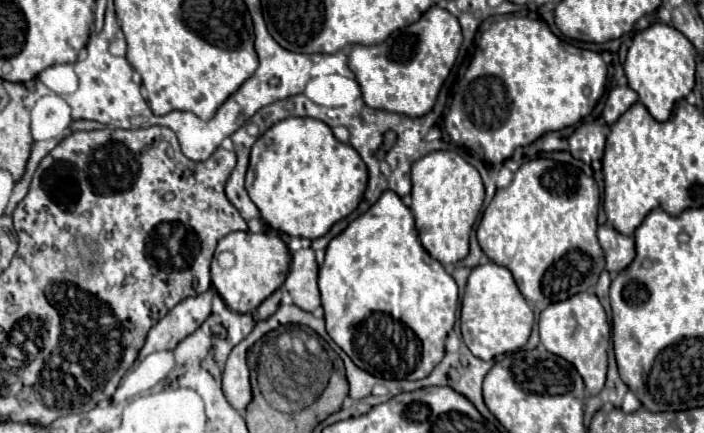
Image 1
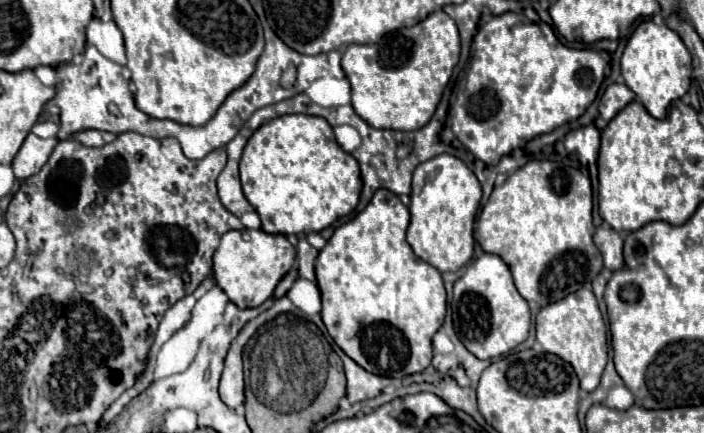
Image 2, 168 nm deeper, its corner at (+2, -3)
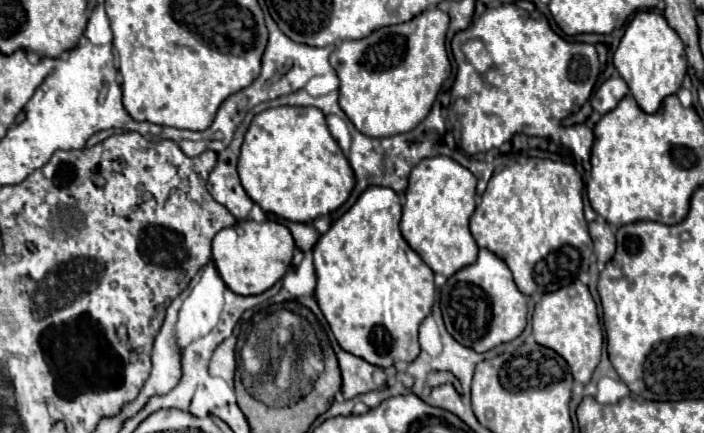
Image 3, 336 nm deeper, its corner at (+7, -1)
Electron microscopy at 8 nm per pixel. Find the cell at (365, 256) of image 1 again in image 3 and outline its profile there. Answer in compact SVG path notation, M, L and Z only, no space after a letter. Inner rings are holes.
M370 186L314 246L316 302L332 334L346 352L380 368L418 358L418 328L436 300L434 272L402 238L400 218L398 194Z

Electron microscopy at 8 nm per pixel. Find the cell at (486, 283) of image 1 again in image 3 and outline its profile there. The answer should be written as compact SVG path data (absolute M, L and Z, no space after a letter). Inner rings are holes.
M486 248L480 250L474 264L464 266L448 278L440 290L440 308L448 334L480 354L512 342L526 328L526 296L516 288L504 260Z

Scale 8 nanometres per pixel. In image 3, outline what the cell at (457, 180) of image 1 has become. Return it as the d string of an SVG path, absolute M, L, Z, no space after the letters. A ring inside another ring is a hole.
M448 156L424 158L412 168L410 174L410 184L406 190L406 202L400 220L402 236L436 274L452 276L456 274L456 270L472 264L478 254L478 246L468 230L474 206L476 178L468 168L460 166Z

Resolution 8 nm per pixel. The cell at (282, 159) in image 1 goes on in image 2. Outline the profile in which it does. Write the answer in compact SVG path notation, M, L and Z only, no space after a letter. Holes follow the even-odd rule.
M283 114L261 124L243 150L239 174L243 194L261 216L263 230L269 234L305 236L309 232L321 232L335 220L351 214L357 208L361 194L357 160L335 142L333 128L325 118L309 114Z

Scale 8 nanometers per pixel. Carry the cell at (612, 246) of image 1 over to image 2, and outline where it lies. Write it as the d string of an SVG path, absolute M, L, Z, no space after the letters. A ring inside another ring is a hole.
M601 224L595 234L593 234L593 240L597 244L597 248L601 250L603 254L603 262L605 262L605 268L609 268L611 272L613 270L619 270L623 266L623 238L607 224Z

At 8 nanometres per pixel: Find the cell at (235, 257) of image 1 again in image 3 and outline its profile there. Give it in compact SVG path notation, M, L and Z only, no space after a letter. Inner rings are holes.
M274 220L236 222L234 226L220 230L212 242L212 258L220 278L234 294L240 296L254 296L272 288L288 270L292 252L294 240L290 230Z

